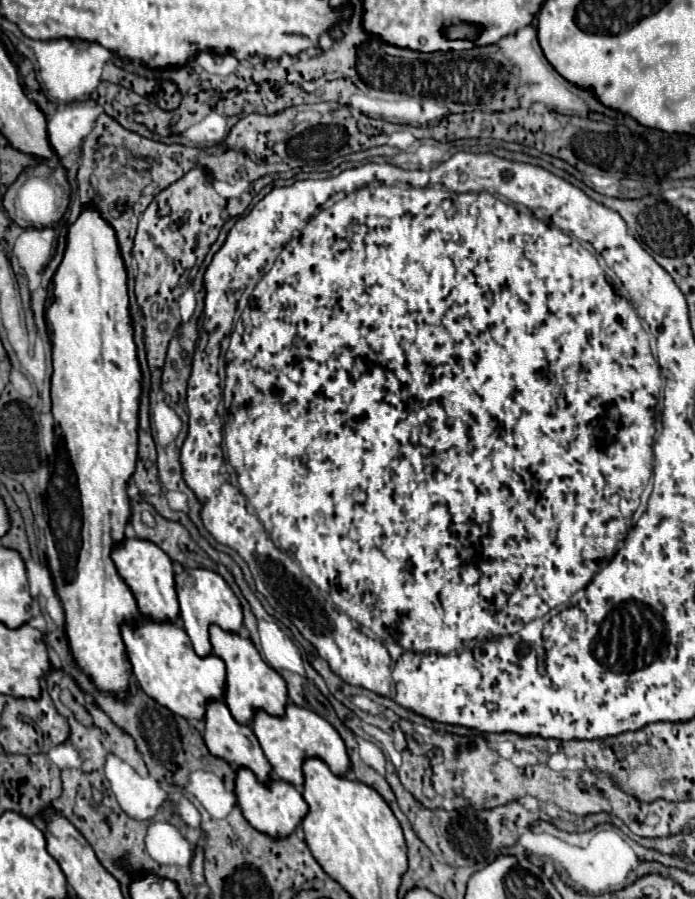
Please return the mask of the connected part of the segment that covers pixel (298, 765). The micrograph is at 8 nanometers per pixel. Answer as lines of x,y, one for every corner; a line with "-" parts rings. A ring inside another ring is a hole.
294,703
286,705
284,715
268,715
266,711
256,711
252,719
252,731
256,739
260,741
260,747
266,755
266,759
272,765
274,777
284,779
292,783
294,787
302,787
304,775
302,775
302,761
308,757
320,757
334,775
346,775
350,767
350,759
346,759
346,747
338,735
338,731
320,715
316,715
310,709
298,707

